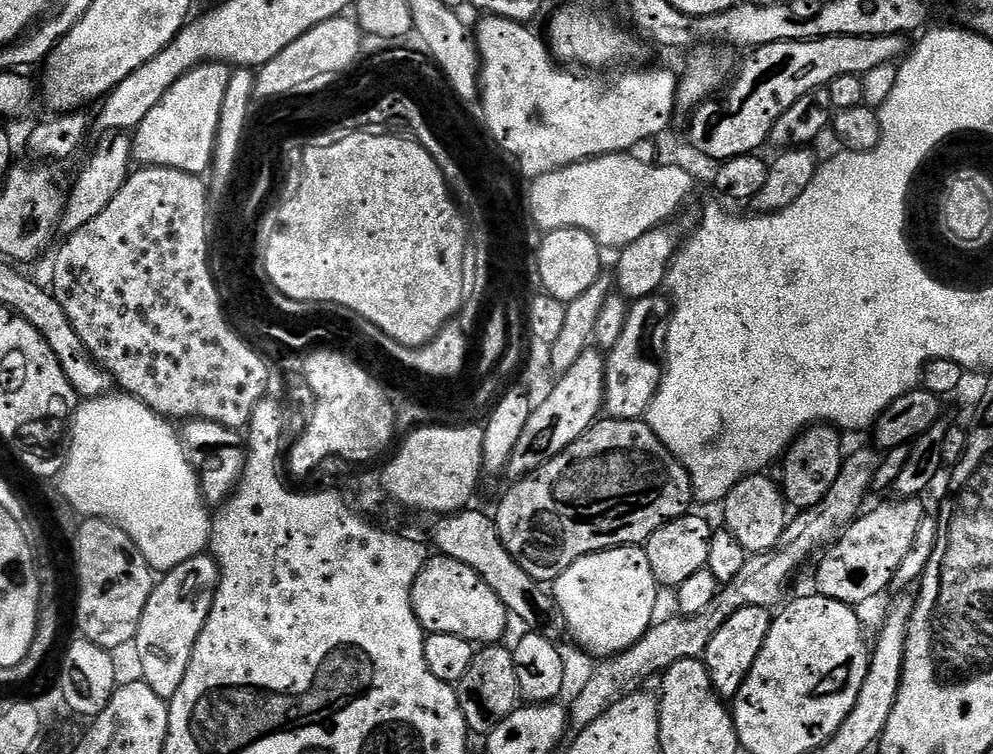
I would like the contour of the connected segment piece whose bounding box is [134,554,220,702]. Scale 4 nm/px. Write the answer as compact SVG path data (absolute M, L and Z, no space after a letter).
M201 554L190 558L186 562L182 562L182 566L171 568L155 581L150 598L146 602L146 610L142 610L142 622L138 622L138 634L134 641L134 649L136 648L136 660L140 663L139 679L144 680L146 686L150 686L150 690L154 690L154 694L158 694L158 698L171 702L174 694L178 694L178 686L182 686L182 678L186 678L186 666L190 666L190 658L194 654L194 646L198 642L198 634L202 634L202 626L206 626L206 618L210 618L210 606L214 602L214 594L218 590L219 581L220 567L216 565L216 559L211 554Z

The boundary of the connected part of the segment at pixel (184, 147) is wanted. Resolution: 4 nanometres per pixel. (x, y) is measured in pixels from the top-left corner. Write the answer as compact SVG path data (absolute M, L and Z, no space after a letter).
M223 62L201 64L200 67L190 70L182 78L178 78L178 82L170 86L162 102L158 102L158 106L154 106L154 110L150 110L150 114L146 114L143 122L134 129L132 155L135 163L153 168L173 168L182 170L186 174L204 176L212 166L218 120L222 118L222 98L226 95L229 71L229 65Z

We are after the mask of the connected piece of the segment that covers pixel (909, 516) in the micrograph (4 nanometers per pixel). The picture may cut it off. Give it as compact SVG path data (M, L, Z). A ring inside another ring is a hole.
M892 498L889 504L869 507L857 516L823 553L825 556L816 568L815 591L826 598L853 606L864 606L868 598L889 591L891 579L902 558L909 553L918 526L925 518L926 509L920 503L916 498Z

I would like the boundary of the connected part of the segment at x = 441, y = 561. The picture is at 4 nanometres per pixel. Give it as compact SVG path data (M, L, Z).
M433 555L425 563L412 587L412 605L418 622L428 634L455 634L457 638L466 638L473 646L487 646L501 643L508 632L510 613L508 607L486 586L486 582L470 566L458 562L449 556Z

